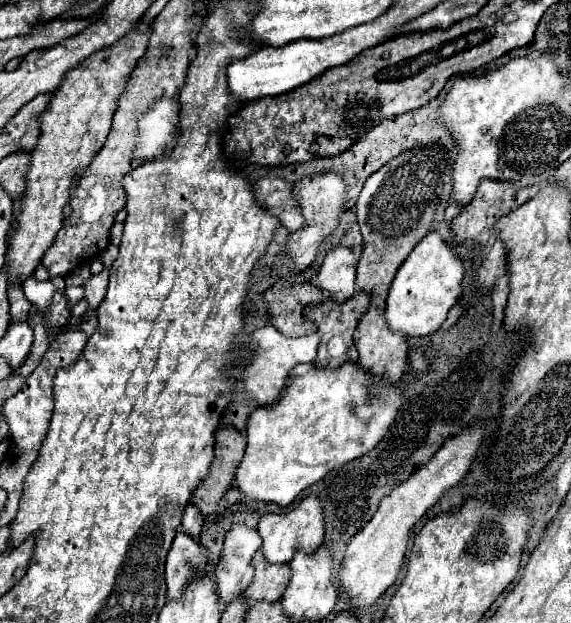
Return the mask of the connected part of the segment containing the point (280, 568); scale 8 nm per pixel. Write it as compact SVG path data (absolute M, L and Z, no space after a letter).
M257 551L251 559L251 565L255 569L253 583L245 589L245 605L251 607L255 601L279 601L289 579L291 571L289 565L271 565L265 561L261 551Z

